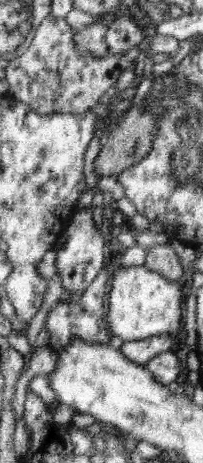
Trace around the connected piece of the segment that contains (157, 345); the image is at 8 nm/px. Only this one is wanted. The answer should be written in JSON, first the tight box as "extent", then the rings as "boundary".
{"extent":[119,335,176,366],"boundary":[[[170,335],[152,336],[142,341],[124,342],[119,349],[127,359],[140,366],[146,366],[150,359],[162,352],[174,349],[176,339]]]}

